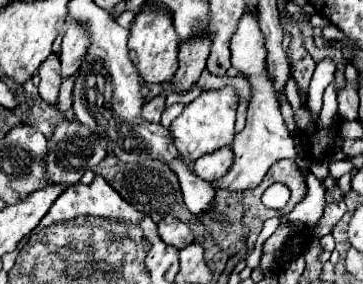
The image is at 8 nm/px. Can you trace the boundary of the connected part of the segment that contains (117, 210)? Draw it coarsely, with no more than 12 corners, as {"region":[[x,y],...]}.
{"region":[[102,176],[68,186],[40,222],[96,216],[142,226],[132,208]]}

